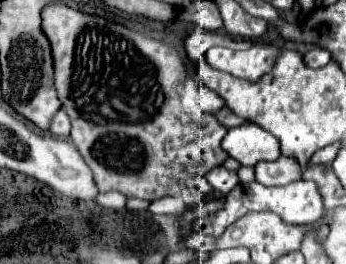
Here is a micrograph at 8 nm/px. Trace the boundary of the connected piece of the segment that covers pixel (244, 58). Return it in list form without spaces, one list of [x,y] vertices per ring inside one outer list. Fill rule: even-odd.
[[[254,46],[244,52],[210,50],[208,60],[210,60],[210,66],[218,70],[224,70],[224,72],[230,72],[234,76],[254,82],[272,68],[276,54],[278,50],[272,46]]]

